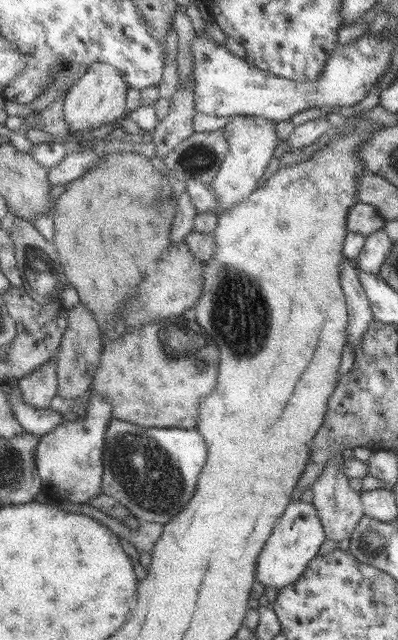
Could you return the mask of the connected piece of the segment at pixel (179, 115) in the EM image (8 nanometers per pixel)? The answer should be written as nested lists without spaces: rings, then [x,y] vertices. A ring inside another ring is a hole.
[[[192,73],[187,81],[180,81],[178,89],[170,98],[170,111],[150,133],[151,143],[155,149],[154,156],[160,160],[165,159],[169,151],[172,151],[193,132],[192,116],[196,113],[193,108],[193,85]]]

